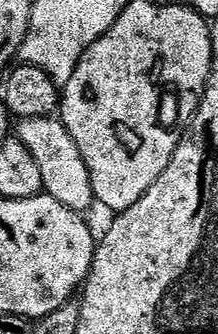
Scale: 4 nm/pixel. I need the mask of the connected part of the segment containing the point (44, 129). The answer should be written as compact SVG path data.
M58 117L24 118L18 123L17 137L29 152L33 152L33 160L37 160L37 168L41 168L41 180L48 196L76 212L87 212L90 206L96 205L89 168L85 168L85 160L73 136L69 136Z

